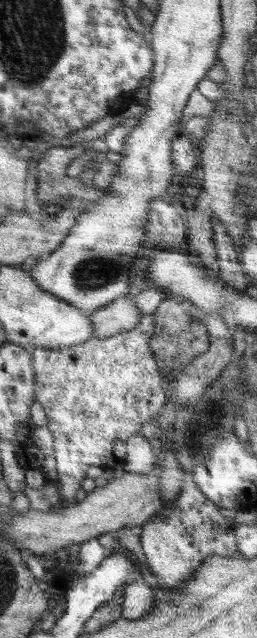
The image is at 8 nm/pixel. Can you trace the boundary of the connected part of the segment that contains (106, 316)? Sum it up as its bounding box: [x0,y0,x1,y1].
[89,297,143,339]

